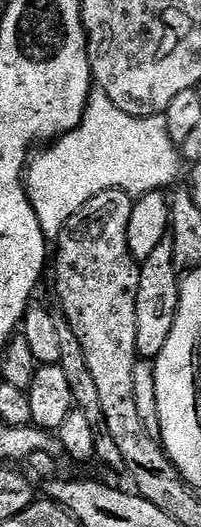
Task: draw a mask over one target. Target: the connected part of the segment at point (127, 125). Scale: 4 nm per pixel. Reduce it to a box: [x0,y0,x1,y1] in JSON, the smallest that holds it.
[23,88,183,239]

